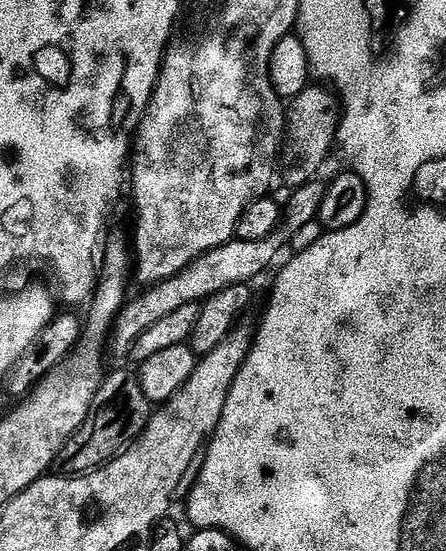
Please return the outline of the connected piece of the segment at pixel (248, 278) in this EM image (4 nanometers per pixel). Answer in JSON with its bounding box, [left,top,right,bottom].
[113,180,328,360]

